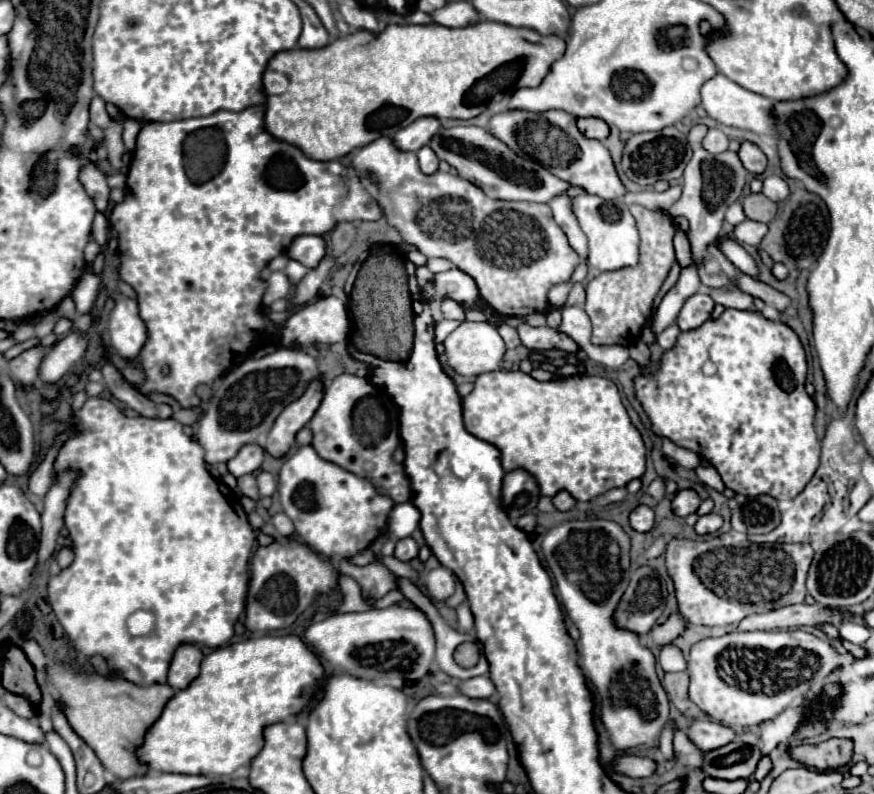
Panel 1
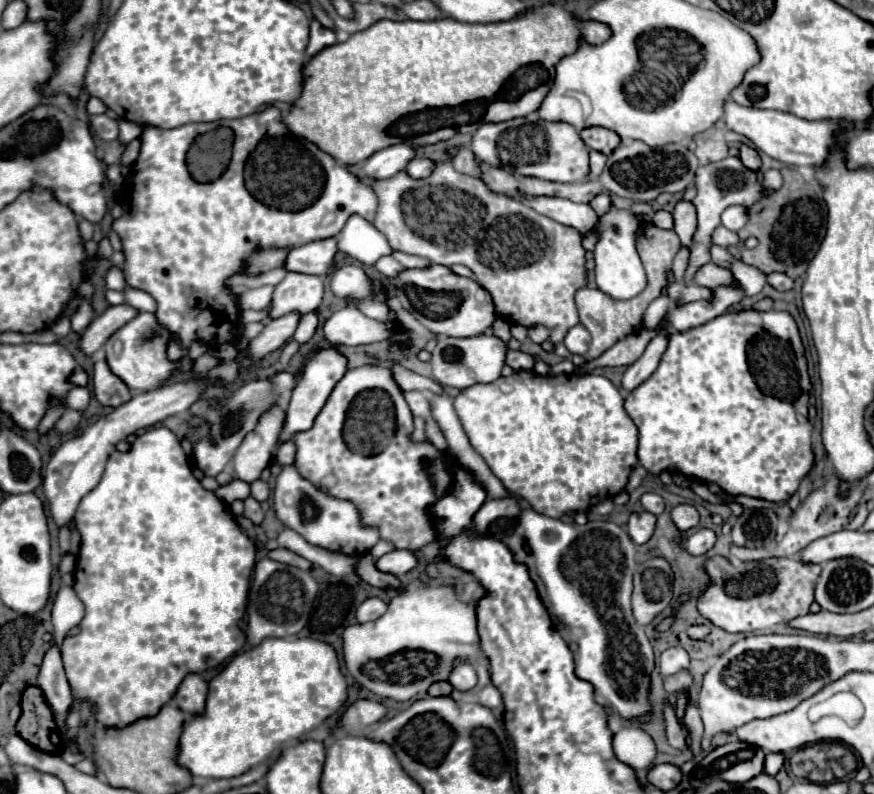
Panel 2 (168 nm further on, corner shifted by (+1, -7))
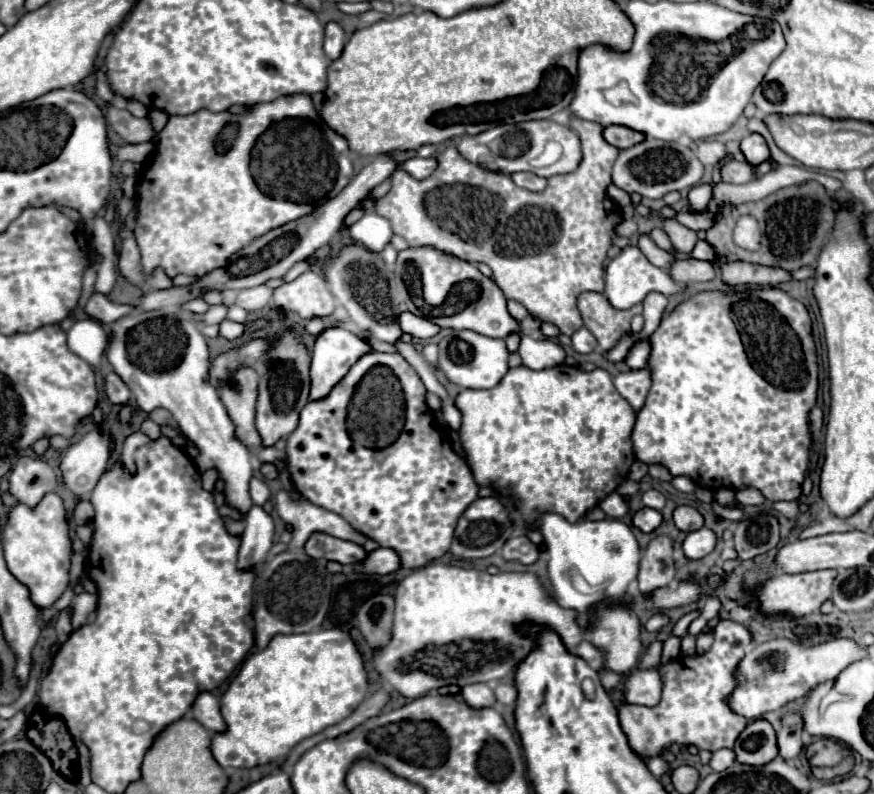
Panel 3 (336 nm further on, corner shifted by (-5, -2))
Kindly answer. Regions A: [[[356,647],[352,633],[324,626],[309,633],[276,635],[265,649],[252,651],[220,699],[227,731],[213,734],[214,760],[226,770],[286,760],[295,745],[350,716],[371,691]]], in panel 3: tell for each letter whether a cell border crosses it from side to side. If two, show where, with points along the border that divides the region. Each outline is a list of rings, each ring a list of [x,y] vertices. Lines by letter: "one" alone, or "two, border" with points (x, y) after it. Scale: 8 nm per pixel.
A: one

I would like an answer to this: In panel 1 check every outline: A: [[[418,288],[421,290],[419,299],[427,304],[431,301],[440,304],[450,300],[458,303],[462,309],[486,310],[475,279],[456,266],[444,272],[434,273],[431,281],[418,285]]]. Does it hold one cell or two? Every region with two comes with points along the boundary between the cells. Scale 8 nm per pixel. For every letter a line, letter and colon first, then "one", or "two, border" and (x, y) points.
A: one

